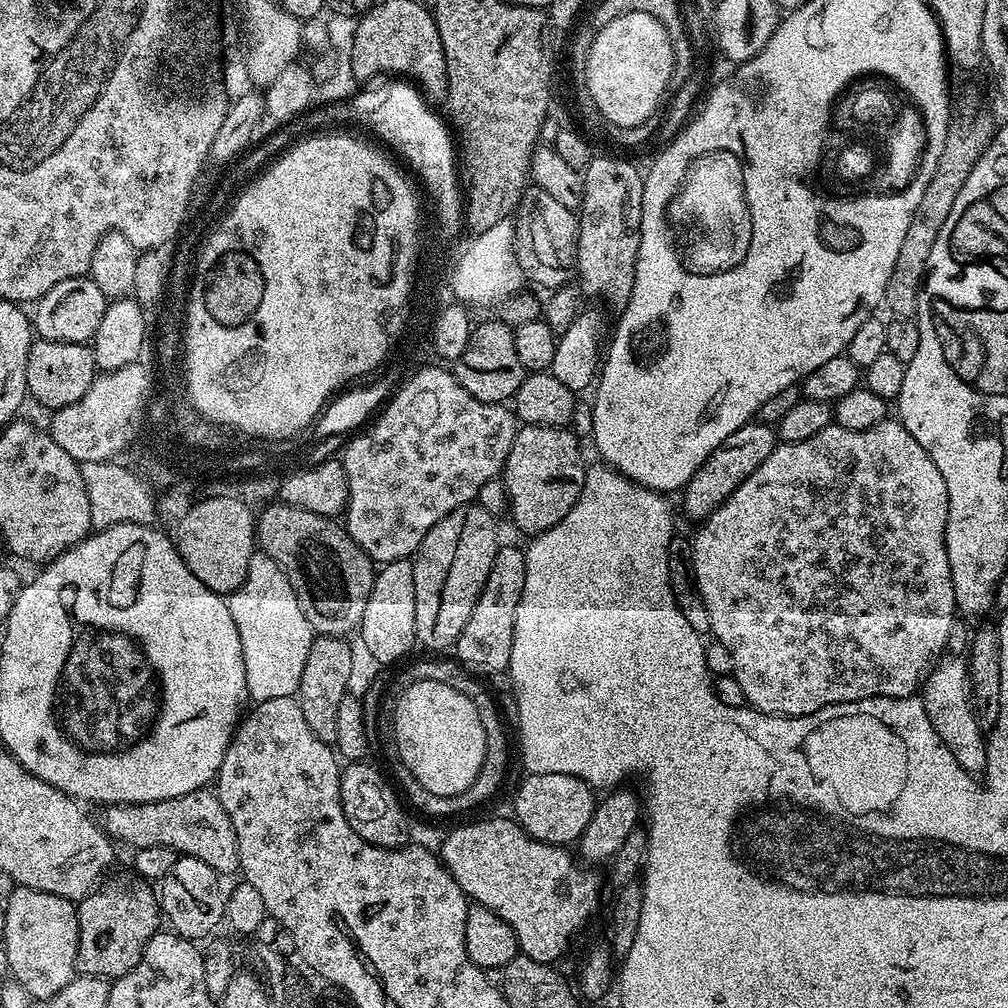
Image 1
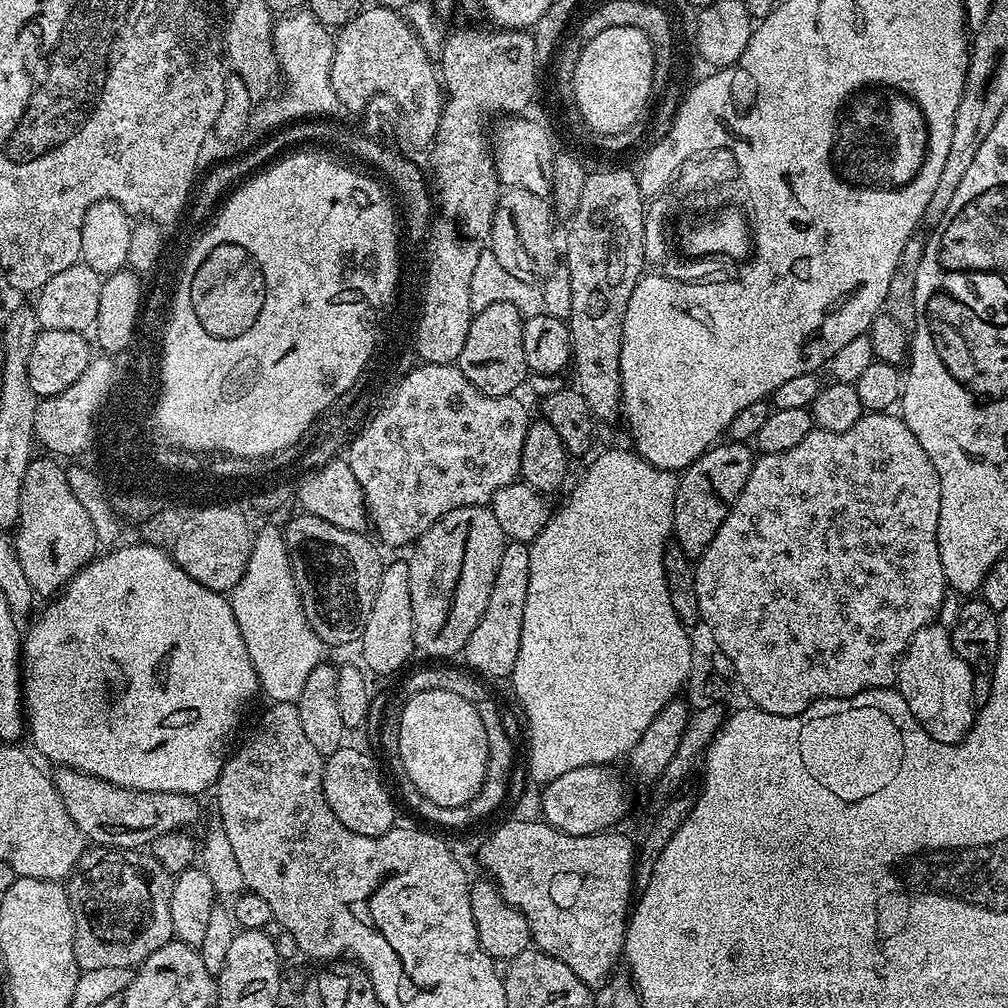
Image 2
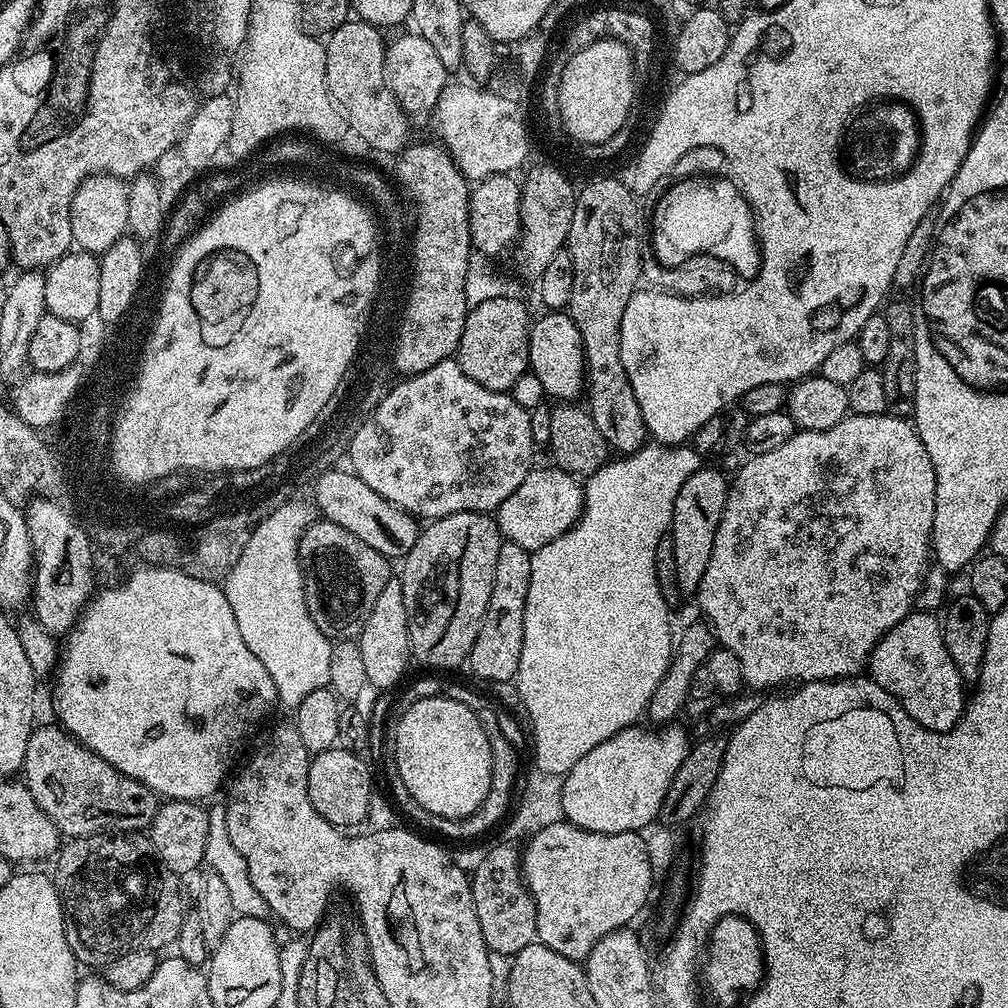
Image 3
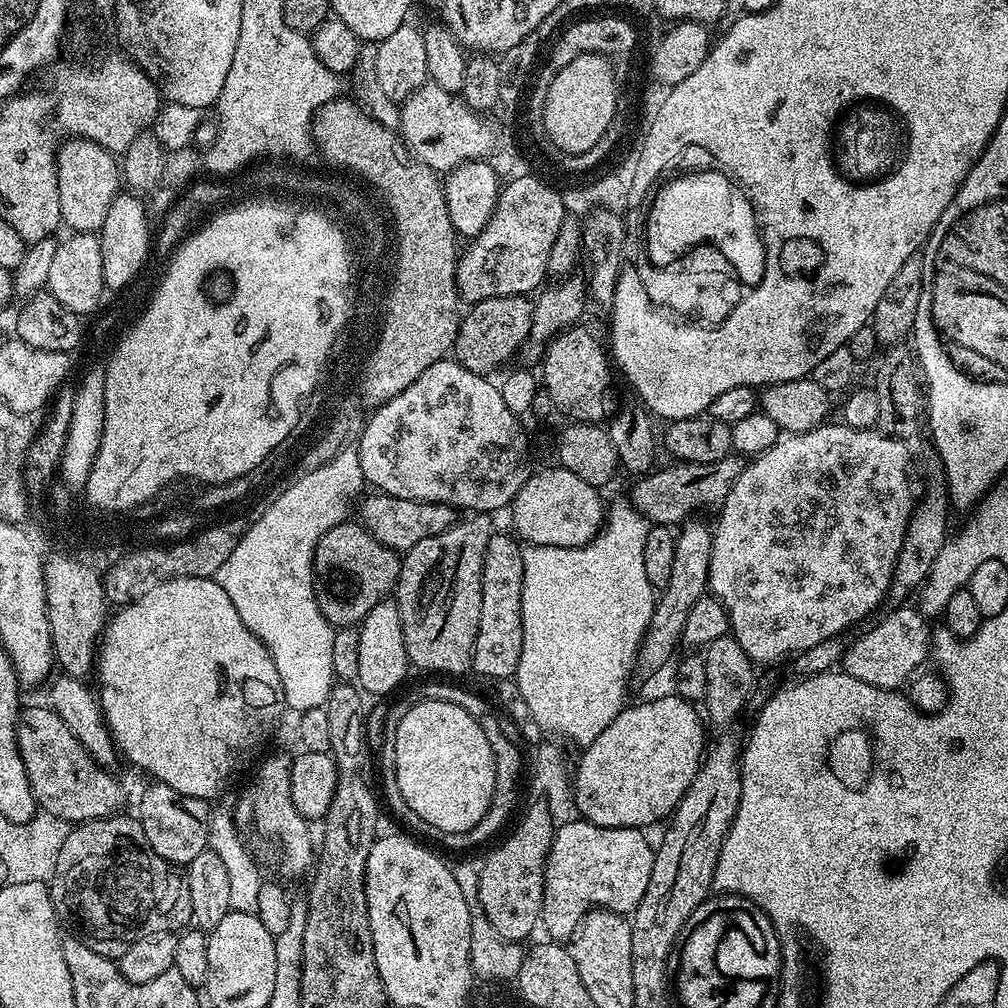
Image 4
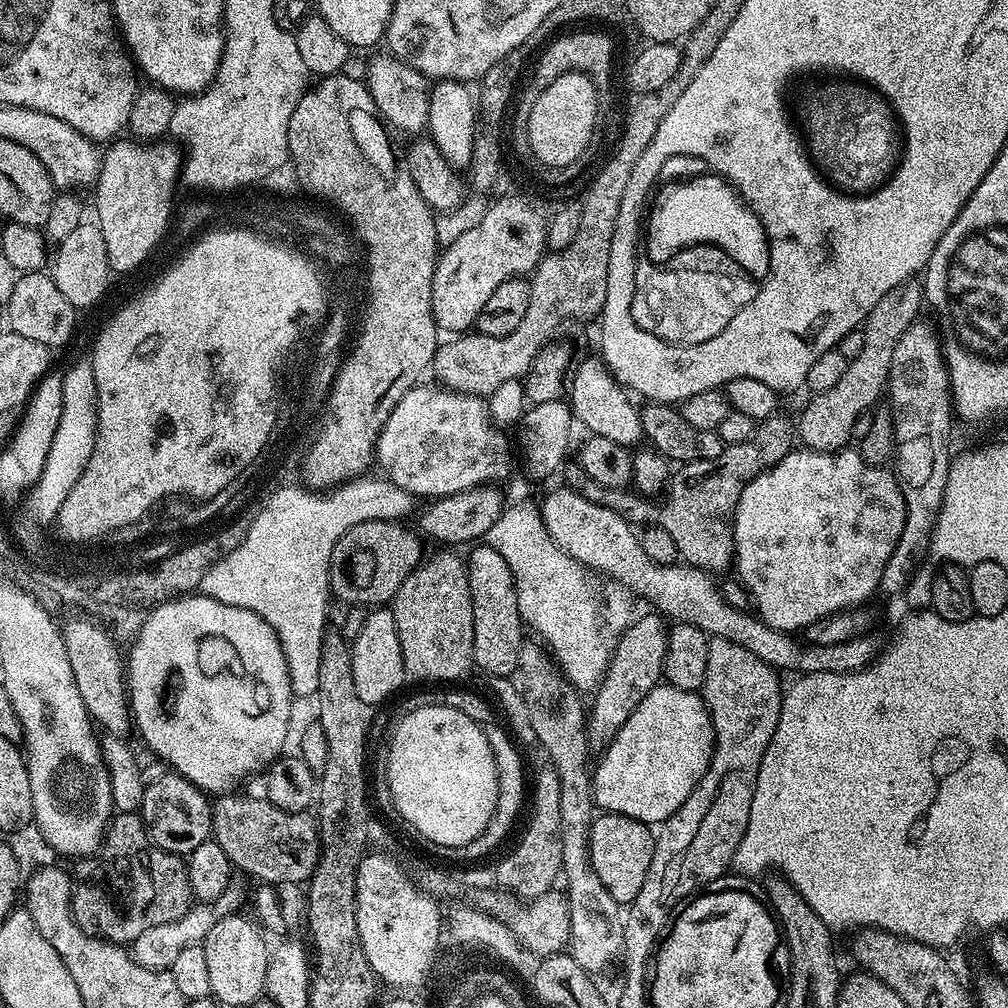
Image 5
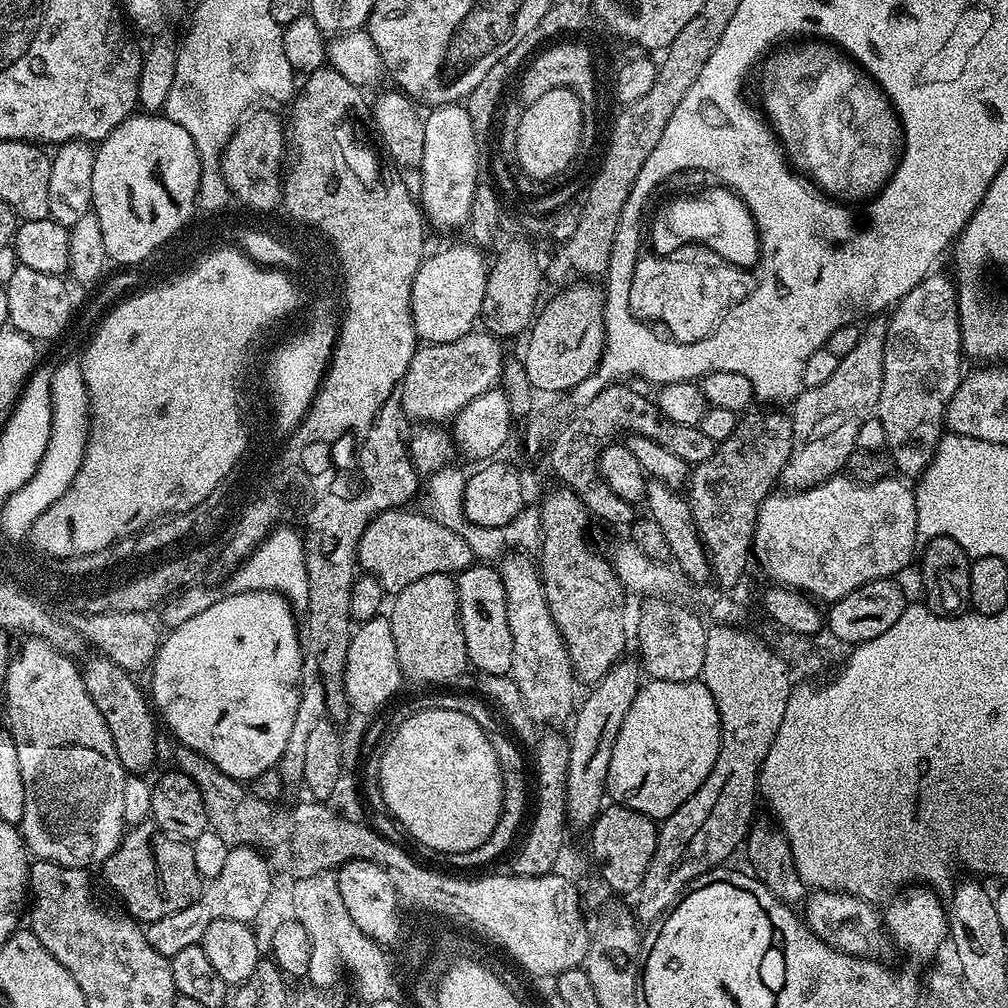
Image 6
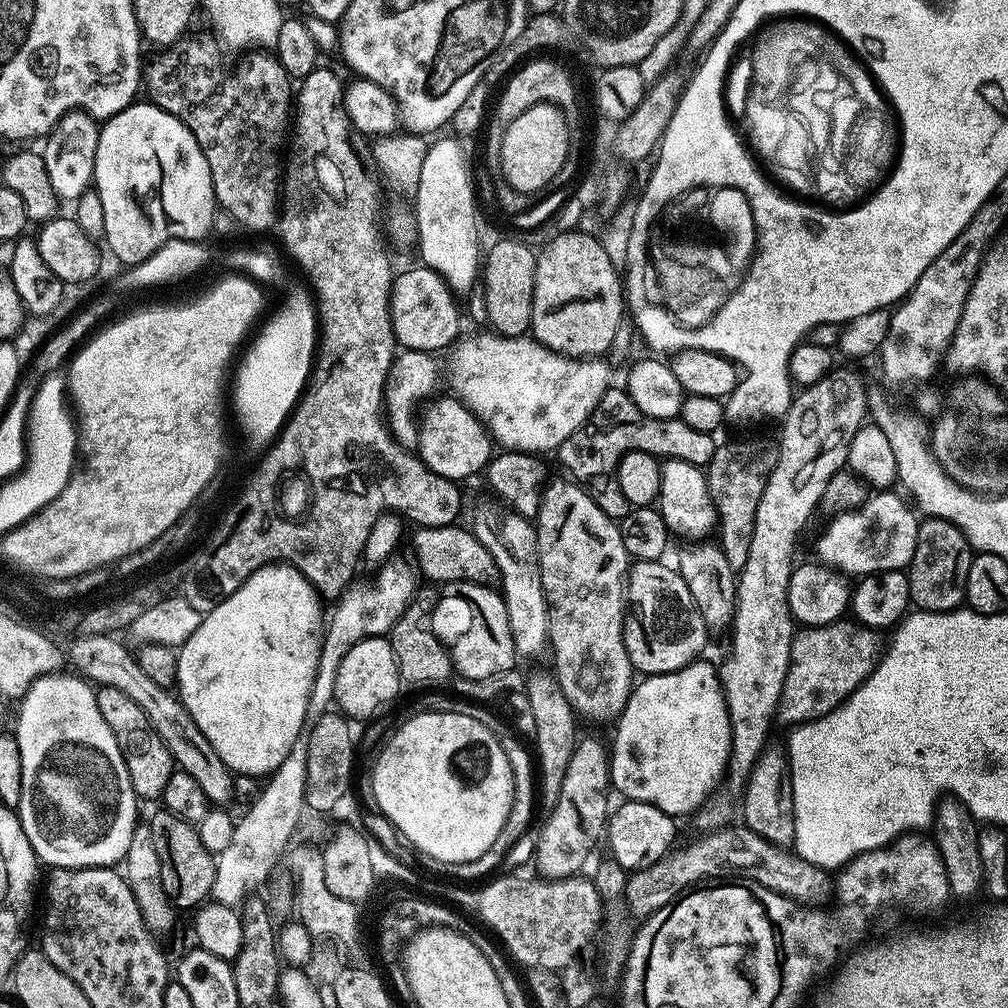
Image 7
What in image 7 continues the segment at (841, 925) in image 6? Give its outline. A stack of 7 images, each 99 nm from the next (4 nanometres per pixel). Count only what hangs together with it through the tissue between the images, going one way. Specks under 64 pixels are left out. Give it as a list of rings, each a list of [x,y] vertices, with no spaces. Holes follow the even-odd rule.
[[[743,824],[725,826],[699,838],[629,875],[624,901],[633,917],[649,917],[681,892],[709,879],[750,879],[808,906],[820,906],[833,893],[834,882],[825,869],[806,862],[795,851],[766,842]]]

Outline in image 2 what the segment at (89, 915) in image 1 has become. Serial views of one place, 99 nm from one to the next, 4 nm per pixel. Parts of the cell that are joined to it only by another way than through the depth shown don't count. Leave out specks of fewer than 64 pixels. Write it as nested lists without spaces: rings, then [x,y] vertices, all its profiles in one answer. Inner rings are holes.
[[[92,846],[85,851],[82,857],[83,863],[88,863],[88,869],[84,876],[76,880],[82,890],[90,890],[98,886],[96,902],[118,902],[122,908],[126,908],[126,918],[134,918],[144,922],[144,928],[140,928],[140,936],[132,940],[132,944],[108,944],[108,940],[116,940],[120,932],[100,932],[100,928],[92,928],[92,920],[84,916],[84,904],[76,904],[74,914],[74,958],[81,970],[99,970],[102,966],[122,966],[135,969],[143,964],[144,959],[154,950],[158,950],[163,944],[173,939],[172,920],[164,920],[164,912],[170,912],[170,900],[164,900],[164,896],[154,896],[154,890],[162,888],[158,886],[158,874],[163,866],[155,857],[144,850],[117,850],[103,846]],[[102,896],[102,900],[100,900]],[[150,906],[156,906],[156,916],[150,910]],[[144,908],[148,908],[144,912]],[[134,910],[134,912],[132,912]],[[138,912],[138,914],[136,914]],[[140,916],[140,918],[138,918]],[[148,916],[148,920],[144,920]]]

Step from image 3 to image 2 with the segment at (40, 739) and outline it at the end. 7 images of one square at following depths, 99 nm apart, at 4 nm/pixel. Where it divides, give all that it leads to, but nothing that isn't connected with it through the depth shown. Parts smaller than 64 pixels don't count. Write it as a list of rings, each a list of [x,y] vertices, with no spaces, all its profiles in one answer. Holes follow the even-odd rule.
[[[60,768],[57,773],[54,783],[62,798],[62,806],[66,806],[66,814],[74,818],[74,826],[78,826],[85,841],[96,846],[140,850],[151,846],[160,835],[191,829],[191,824],[200,820],[197,797],[186,792],[151,792],[123,788],[73,768]]]

